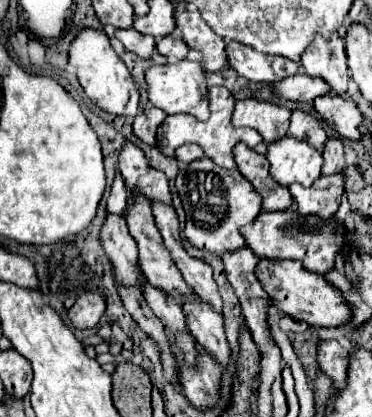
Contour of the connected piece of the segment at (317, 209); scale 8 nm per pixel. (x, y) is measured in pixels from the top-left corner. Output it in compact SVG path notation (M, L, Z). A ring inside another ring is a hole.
M330 175L330 177L320 177L314 181L310 189L294 183L290 187L294 203L300 211L300 215L316 215L320 219L330 219L342 201L344 193L344 181L342 175Z

